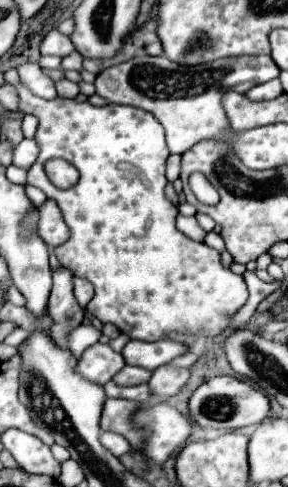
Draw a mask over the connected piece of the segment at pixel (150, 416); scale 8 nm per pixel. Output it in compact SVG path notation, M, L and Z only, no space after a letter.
M159 402L149 410L139 410L133 418L141 428L149 428L151 436L143 454L153 464L163 464L173 452L177 452L191 436L191 420L167 402Z

